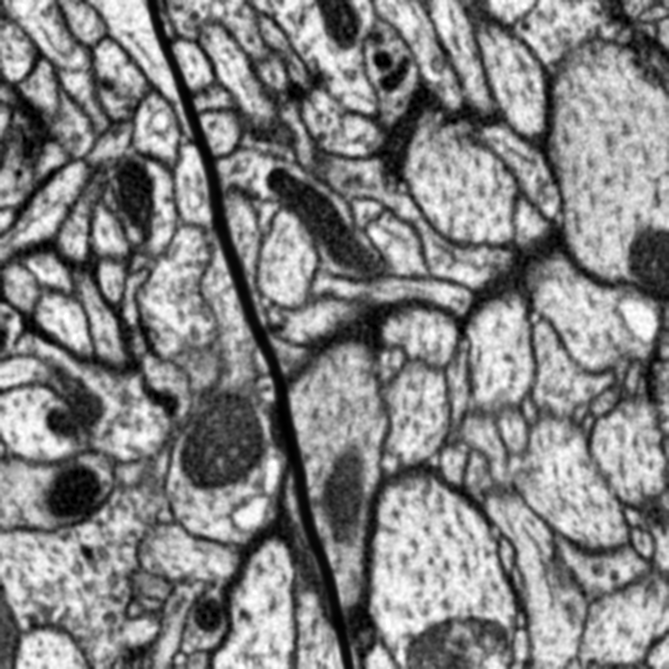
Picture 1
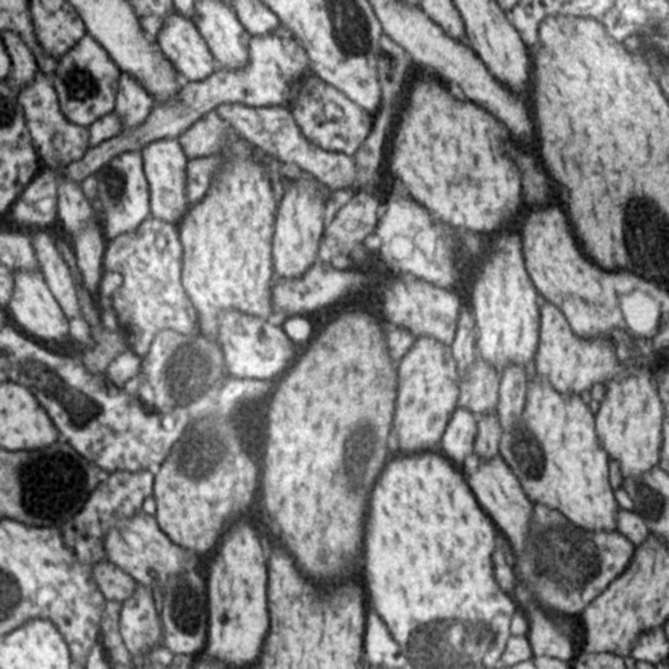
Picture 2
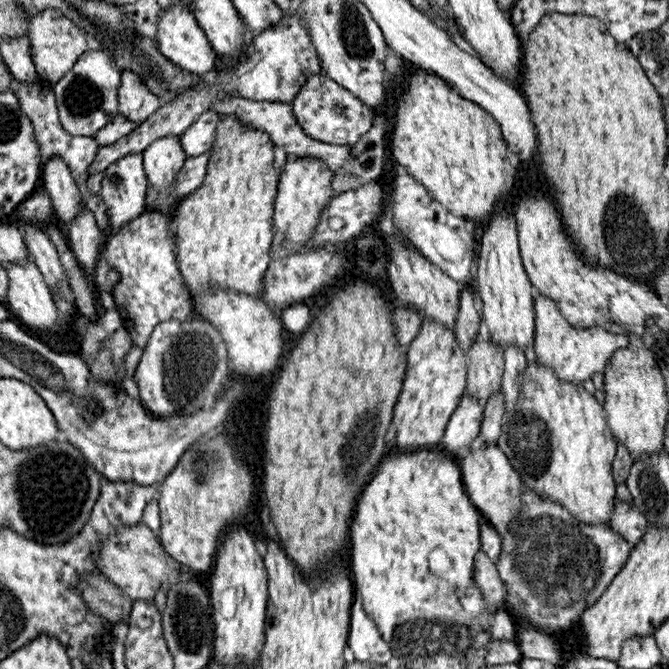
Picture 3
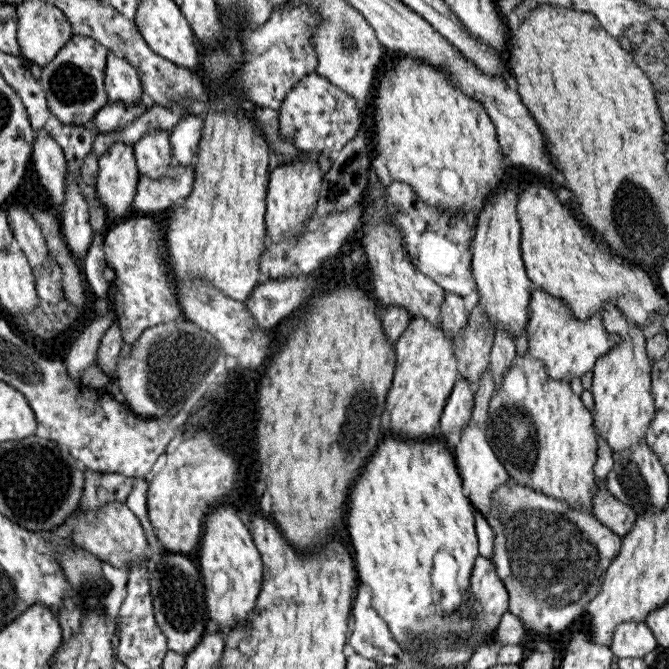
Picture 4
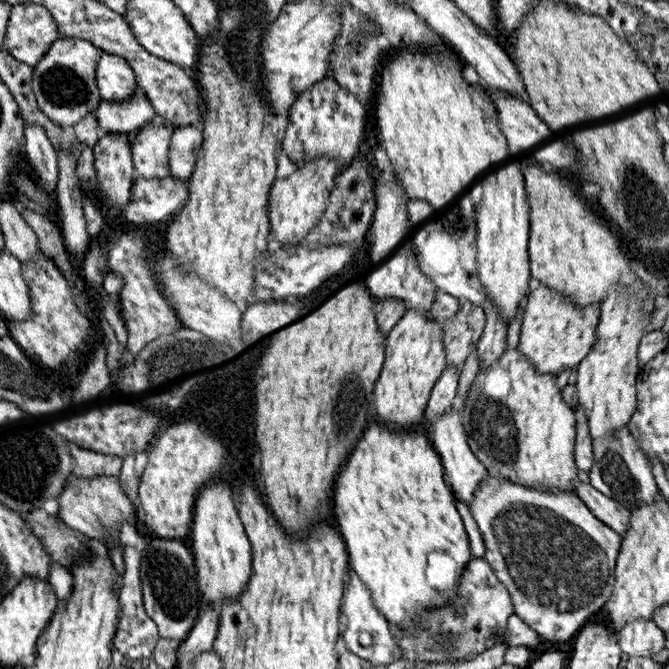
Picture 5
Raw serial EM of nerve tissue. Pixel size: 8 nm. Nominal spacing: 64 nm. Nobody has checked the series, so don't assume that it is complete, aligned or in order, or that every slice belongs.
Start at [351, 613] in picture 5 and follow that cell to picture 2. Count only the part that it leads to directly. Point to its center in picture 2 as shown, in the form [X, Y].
[381, 650]

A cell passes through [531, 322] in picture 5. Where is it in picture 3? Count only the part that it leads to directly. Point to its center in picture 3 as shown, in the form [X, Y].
[573, 353]

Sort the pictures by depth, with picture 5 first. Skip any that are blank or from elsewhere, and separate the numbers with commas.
5, 4, 3, 2, 1

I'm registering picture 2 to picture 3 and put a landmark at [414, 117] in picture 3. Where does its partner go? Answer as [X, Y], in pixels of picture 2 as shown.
[408, 117]

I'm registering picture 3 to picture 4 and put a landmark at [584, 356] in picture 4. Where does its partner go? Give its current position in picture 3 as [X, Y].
[587, 353]

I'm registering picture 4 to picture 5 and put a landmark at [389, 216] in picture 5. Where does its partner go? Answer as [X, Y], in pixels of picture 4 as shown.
[374, 194]

